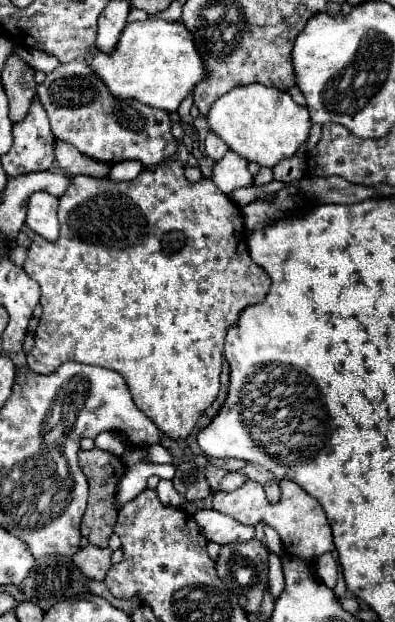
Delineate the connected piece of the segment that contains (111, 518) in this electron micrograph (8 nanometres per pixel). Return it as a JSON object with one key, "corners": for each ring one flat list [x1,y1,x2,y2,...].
{"corners":[[95,447,91,451,79,453,79,467,83,469,83,473,87,475,87,481,89,481,89,503,87,503,87,511,83,515,83,521,81,521,81,535,87,537,91,545,107,547,109,537,113,535,115,521,117,521,115,495,117,495,117,487,119,487,121,477,125,475,127,465,123,463,121,457]]}

